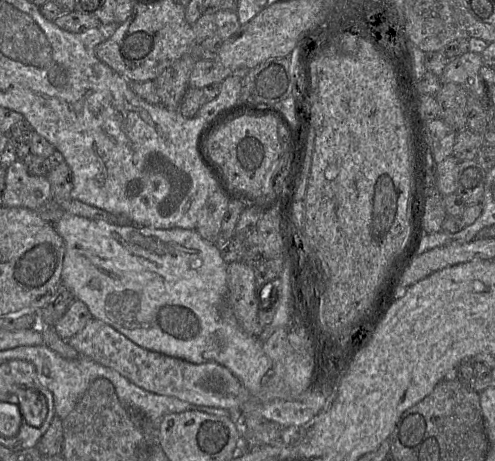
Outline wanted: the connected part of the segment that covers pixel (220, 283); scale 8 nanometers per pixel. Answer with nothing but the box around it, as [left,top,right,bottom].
[35,203,273,398]

